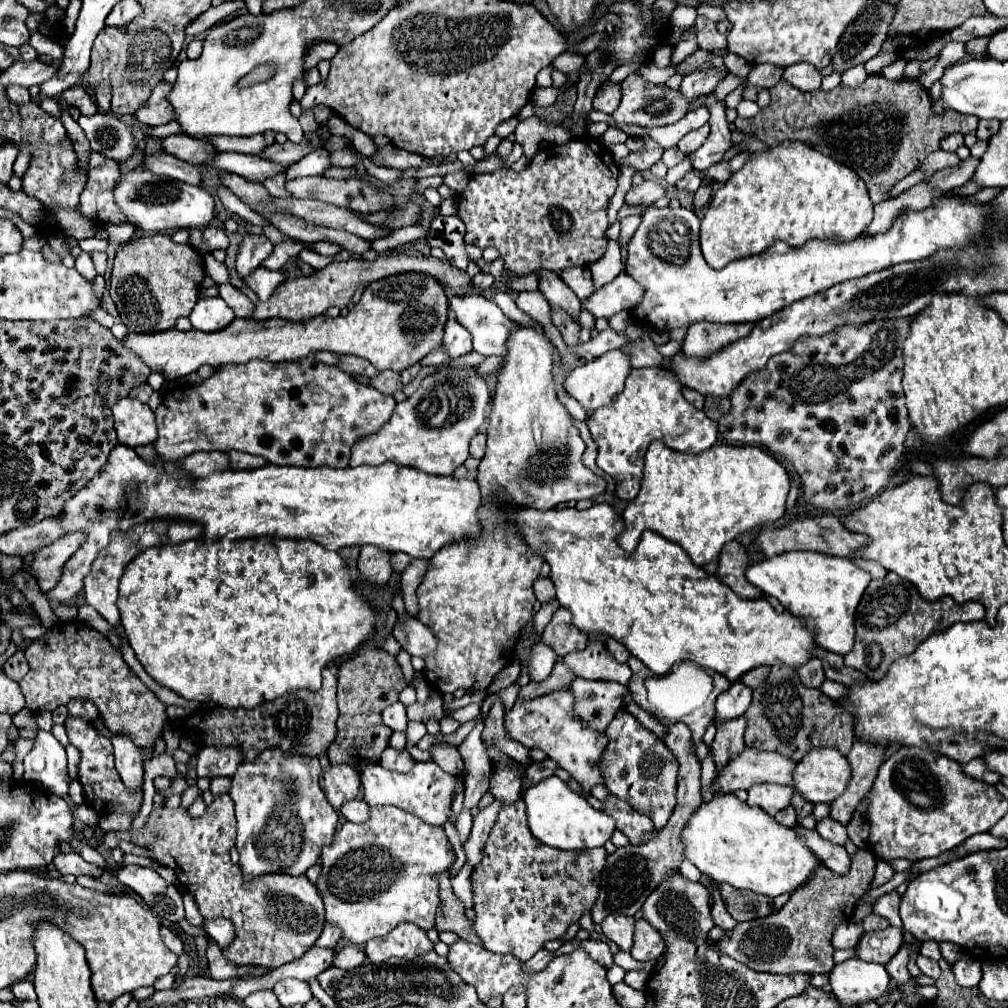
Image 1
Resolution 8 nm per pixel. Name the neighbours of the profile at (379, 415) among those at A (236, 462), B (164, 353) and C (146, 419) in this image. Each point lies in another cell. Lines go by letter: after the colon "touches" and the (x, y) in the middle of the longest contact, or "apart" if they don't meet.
A: touches (249, 453)
B: touches (264, 360)
C: touches (156, 426)

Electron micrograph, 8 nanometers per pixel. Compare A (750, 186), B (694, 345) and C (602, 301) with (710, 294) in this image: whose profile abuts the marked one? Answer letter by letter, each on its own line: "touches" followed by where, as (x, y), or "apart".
A: touches (766, 249)
B: touches (722, 323)
C: touches (638, 284)

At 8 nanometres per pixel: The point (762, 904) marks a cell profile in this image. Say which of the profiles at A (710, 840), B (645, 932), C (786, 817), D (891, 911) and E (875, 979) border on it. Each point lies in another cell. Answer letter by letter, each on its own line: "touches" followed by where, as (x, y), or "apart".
A: touches (752, 891)
B: apart
C: apart
D: apart
E: apart

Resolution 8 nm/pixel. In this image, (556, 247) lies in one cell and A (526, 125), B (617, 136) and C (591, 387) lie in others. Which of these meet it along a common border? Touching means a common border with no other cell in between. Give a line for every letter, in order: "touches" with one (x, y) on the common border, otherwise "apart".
A: touches (550, 142)
B: touches (604, 143)
C: apart

